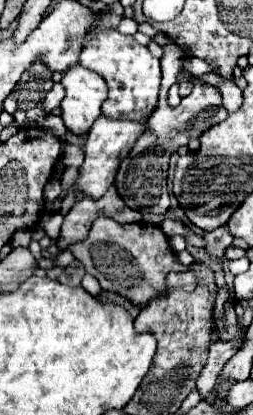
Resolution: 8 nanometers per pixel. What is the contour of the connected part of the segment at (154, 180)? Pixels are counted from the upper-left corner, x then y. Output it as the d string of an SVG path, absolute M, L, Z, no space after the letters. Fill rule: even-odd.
M195 83L189 97L181 99L177 107L169 107L159 97L159 107L147 121L143 135L135 141L129 155L121 161L115 187L119 197L125 201L129 209L147 211L153 215L163 215L169 209L169 193L167 193L167 167L169 157L179 149L179 145L187 145L191 137L199 137L209 127L221 123L227 117L227 109L221 103L221 93L217 87Z

